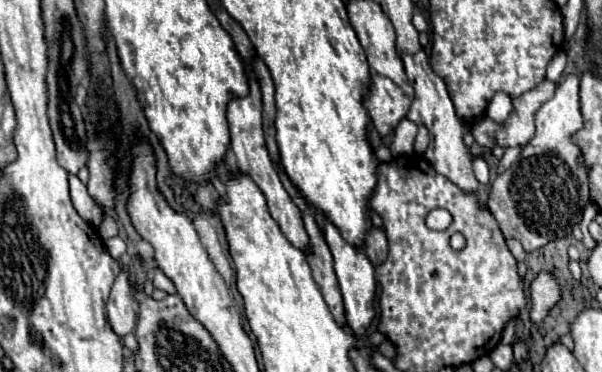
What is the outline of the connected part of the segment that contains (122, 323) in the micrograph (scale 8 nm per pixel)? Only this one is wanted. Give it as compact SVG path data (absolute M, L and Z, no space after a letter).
M127 271L119 273L119 277L111 289L111 297L107 301L107 319L119 339L133 333L133 329L135 329L137 311L135 311L133 289L131 289Z

